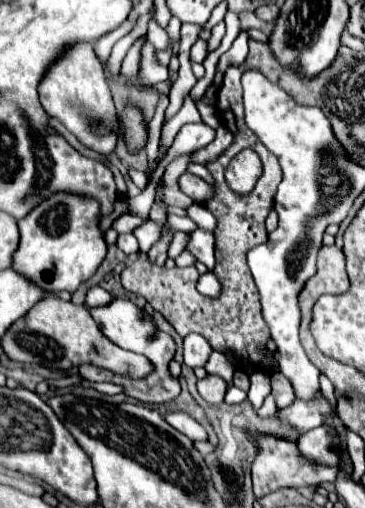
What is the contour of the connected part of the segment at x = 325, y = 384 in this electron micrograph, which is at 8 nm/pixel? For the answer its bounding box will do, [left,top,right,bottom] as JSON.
[320,374,339,418]

